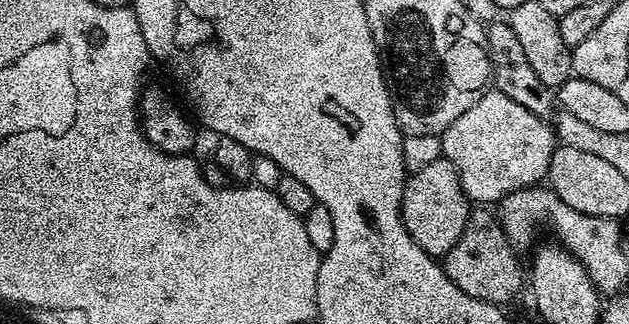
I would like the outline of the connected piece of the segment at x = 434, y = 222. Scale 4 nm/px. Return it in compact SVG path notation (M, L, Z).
M443 158L430 162L411 173L405 179L404 193L400 217L414 242L426 254L443 258L448 251L462 238L462 230L466 230L466 222L470 211L470 201L462 190L462 182L458 178L458 170L454 170L454 162Z

